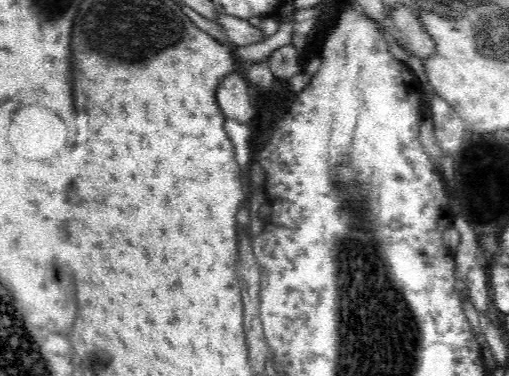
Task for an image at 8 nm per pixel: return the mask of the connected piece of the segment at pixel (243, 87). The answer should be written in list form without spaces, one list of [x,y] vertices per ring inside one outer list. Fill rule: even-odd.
[[[238,72],[228,73],[216,88],[218,103],[226,117],[247,123],[254,119],[256,110],[254,108],[252,86],[246,77]]]

